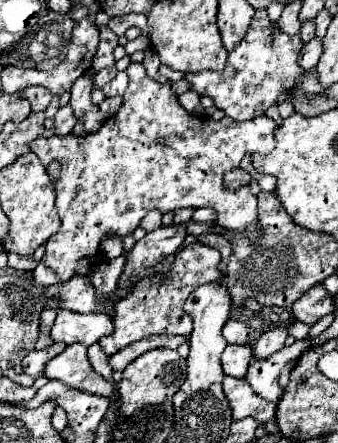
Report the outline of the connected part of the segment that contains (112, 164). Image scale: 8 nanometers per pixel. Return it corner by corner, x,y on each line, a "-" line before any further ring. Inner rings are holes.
131,62
127,66
129,86
123,94
123,106
121,110
107,118
105,124
95,134
85,134
83,138
77,138
73,134
69,136
51,136
51,138
37,138
31,142
31,152
39,156
39,160
47,166
51,160
59,160
61,164
61,176
55,186
57,190
57,212
61,218
61,228
55,236
51,236
45,244
47,252
43,256
45,266
53,268
59,276
59,282
67,282
75,274
75,266
79,258
85,256
97,256
99,242
103,234
117,234
125,236
133,232
147,210
159,210
169,212
177,208
211,208
215,210
215,224
233,230
243,232
251,242
261,240
261,226
257,218
257,198
251,194
249,186
239,186
231,190
225,184
225,172
239,168
239,162
245,154
253,152
271,152
275,148
275,122
269,116
257,116
247,122
237,122
229,116
223,116
221,120
209,120
203,116
189,114
177,100
177,96
171,92
169,84
159,84
151,80
145,74
143,64
-
163,138
165,144
159,146
157,140

